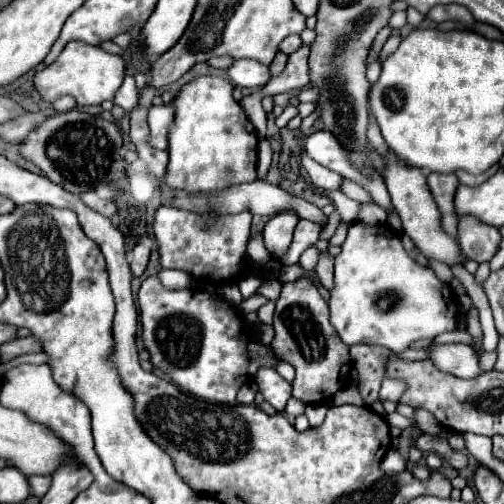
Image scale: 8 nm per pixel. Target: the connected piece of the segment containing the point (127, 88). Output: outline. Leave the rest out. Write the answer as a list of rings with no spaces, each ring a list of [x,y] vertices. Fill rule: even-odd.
[[[127,75],[125,81],[123,81],[123,85],[119,87],[119,91],[115,93],[115,105],[123,107],[125,111],[131,111],[139,103],[139,93],[141,93],[141,89],[135,85],[133,77]]]

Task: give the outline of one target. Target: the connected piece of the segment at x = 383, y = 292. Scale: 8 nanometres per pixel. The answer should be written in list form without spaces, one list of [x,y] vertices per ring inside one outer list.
[[[353,223],[349,227],[347,239],[341,245],[341,253],[335,257],[335,289],[331,291],[329,309],[329,321],[345,345],[381,345],[393,353],[403,353],[415,341],[431,341],[439,333],[453,331],[457,327],[459,315],[459,303],[453,289],[443,283],[431,267],[419,265],[415,259],[411,259],[395,231],[391,231],[387,225],[367,223]]]

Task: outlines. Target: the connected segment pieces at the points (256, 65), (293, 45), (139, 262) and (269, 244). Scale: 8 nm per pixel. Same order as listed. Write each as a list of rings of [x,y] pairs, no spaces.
[[[237,59],[229,67],[229,79],[237,87],[265,87],[271,79],[271,71],[255,59]]]
[[[289,35],[289,37],[279,45],[279,51],[281,51],[281,53],[291,55],[291,53],[295,53],[301,45],[303,45],[303,41],[301,41],[301,37],[299,37],[299,35]]]
[[[135,245],[131,249],[131,253],[129,253],[129,267],[131,267],[131,273],[135,277],[139,277],[145,271],[145,265],[149,261],[149,253],[151,253],[151,249],[143,247],[143,245]]]
[[[277,213],[267,221],[263,229],[263,239],[265,239],[265,247],[271,251],[275,259],[279,259],[291,245],[291,237],[297,221],[299,221],[297,213]]]

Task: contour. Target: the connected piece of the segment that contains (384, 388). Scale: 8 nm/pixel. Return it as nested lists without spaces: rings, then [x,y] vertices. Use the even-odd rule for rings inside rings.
[[[385,377],[381,383],[381,391],[379,391],[379,401],[399,401],[401,393],[405,389],[405,383],[399,379],[389,379]]]

